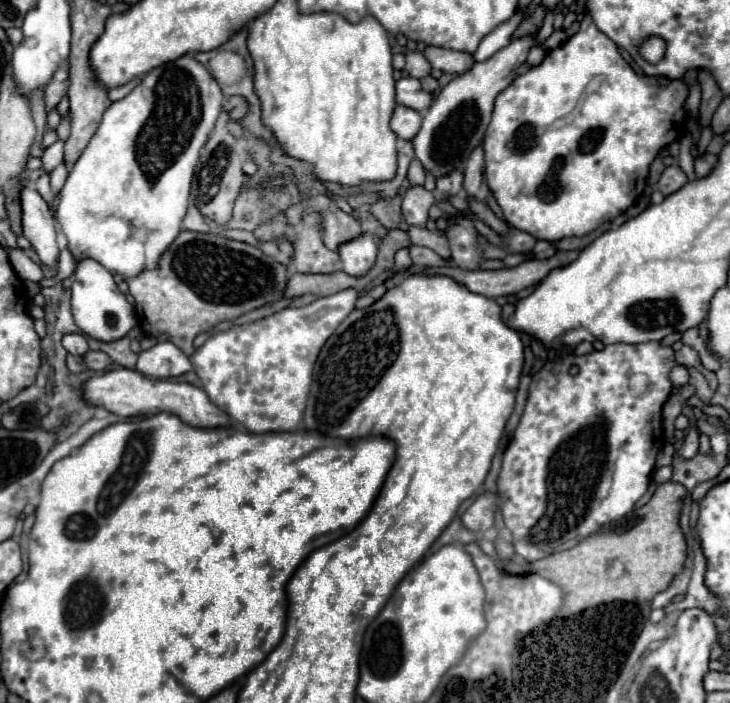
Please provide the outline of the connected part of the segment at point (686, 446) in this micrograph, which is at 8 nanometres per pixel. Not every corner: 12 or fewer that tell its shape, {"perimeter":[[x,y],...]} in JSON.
{"perimeter":[[690,431],[678,457],[688,461],[698,453],[698,433]]}

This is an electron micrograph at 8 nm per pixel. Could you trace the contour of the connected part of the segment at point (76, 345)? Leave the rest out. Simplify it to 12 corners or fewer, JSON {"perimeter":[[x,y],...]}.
{"perimeter":[[66,333],[62,345],[72,355],[88,351],[86,337],[80,333]]}

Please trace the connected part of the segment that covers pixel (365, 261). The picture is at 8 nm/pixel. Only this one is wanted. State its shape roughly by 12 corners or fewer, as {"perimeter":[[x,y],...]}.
{"perimeter":[[368,233],[340,245],[342,271],[366,275],[378,245]]}

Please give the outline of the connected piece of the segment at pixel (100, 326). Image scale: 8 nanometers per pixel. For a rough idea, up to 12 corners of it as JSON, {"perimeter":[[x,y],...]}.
{"perimeter":[[80,259],[72,291],[82,333],[116,341],[136,325],[112,273]]}

